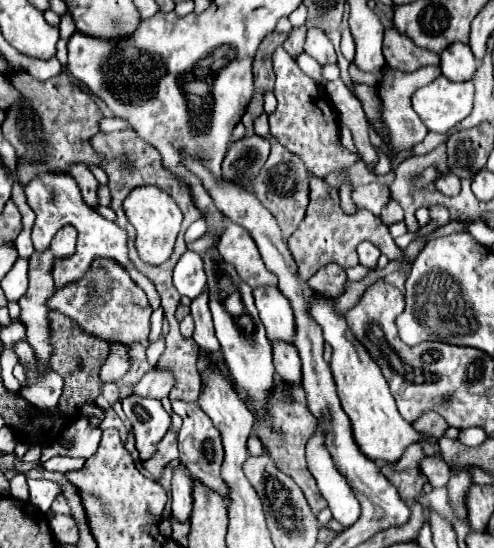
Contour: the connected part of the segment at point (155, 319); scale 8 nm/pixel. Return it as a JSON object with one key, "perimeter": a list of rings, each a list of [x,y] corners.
{"perimeter":[[[158,308],[158,310],[152,312],[152,334],[150,334],[150,344],[156,342],[156,340],[162,336],[162,318],[164,318],[162,308]]]}

